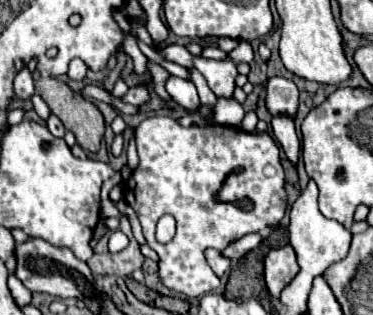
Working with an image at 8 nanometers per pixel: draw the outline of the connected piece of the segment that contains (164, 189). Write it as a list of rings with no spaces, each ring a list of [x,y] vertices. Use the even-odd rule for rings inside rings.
[[[151,116],[143,120],[135,130],[135,144],[141,162],[125,182],[123,198],[137,212],[147,244],[159,254],[159,276],[163,284],[191,298],[213,292],[217,288],[217,276],[211,274],[211,268],[203,258],[203,250],[223,250],[235,238],[267,230],[275,218],[281,220],[285,214],[287,192],[281,160],[277,174],[273,174],[275,168],[269,162],[271,158],[279,158],[279,148],[269,134],[255,136],[239,128],[219,124],[209,128],[181,126],[171,116]],[[243,168],[263,170],[263,182],[273,182],[275,176],[279,192],[277,200],[269,194],[263,204],[253,202],[249,210],[239,208],[237,204],[217,202],[217,192],[225,178]],[[163,214],[171,214],[177,220],[177,234],[169,244],[159,244],[155,238],[155,224]]]

